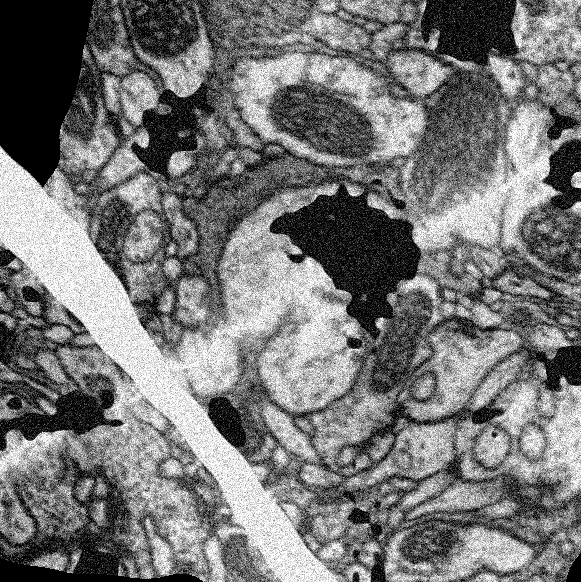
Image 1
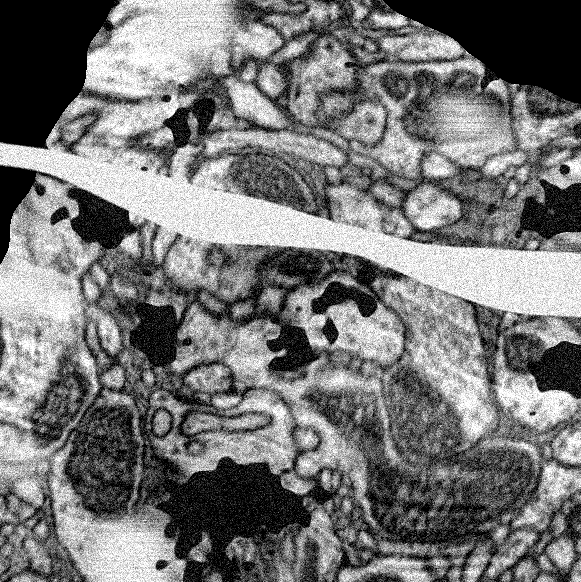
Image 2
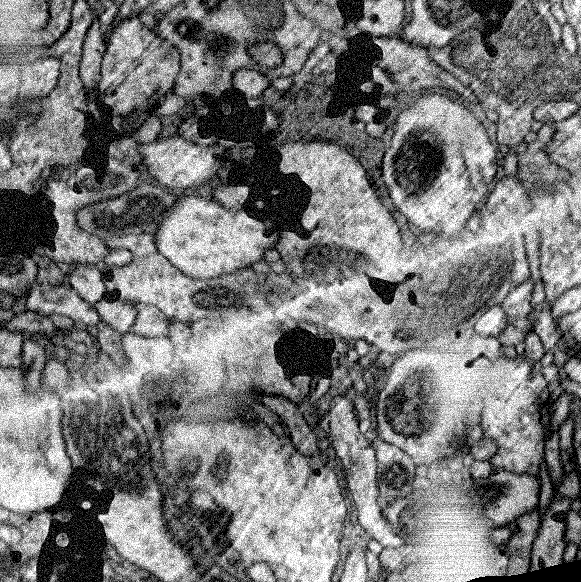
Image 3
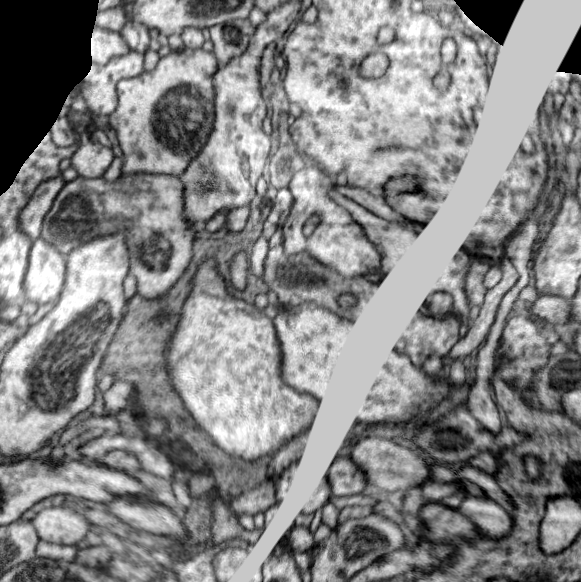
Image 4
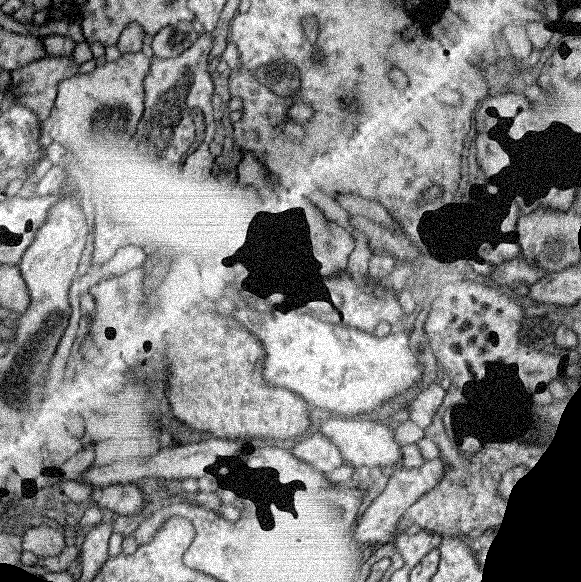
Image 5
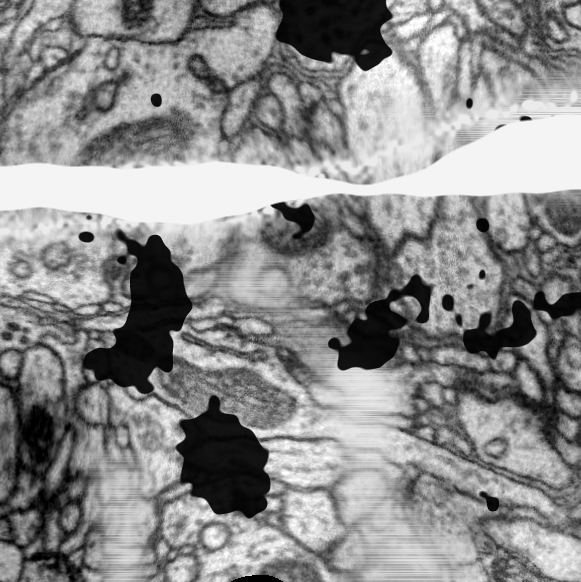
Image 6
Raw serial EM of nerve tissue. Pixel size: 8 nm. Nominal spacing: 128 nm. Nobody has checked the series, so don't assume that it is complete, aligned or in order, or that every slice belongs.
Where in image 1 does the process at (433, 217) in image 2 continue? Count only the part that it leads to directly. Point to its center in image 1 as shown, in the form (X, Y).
(193, 294)

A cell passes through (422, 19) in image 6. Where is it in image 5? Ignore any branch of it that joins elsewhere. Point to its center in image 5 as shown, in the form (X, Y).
(421, 411)

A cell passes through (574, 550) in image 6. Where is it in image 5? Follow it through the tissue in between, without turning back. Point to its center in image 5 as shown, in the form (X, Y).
(49, 266)

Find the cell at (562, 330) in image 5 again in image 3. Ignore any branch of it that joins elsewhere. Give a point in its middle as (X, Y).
(6, 345)

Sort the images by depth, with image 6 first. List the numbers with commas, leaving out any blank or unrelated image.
6, 5, 4, 1, 3, 2

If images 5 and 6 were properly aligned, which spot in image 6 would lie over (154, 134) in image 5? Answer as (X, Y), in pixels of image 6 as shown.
(184, 379)

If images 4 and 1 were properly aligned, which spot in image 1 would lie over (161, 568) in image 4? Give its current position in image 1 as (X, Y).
(126, 171)

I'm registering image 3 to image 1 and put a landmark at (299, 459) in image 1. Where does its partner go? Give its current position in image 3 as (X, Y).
(97, 265)

